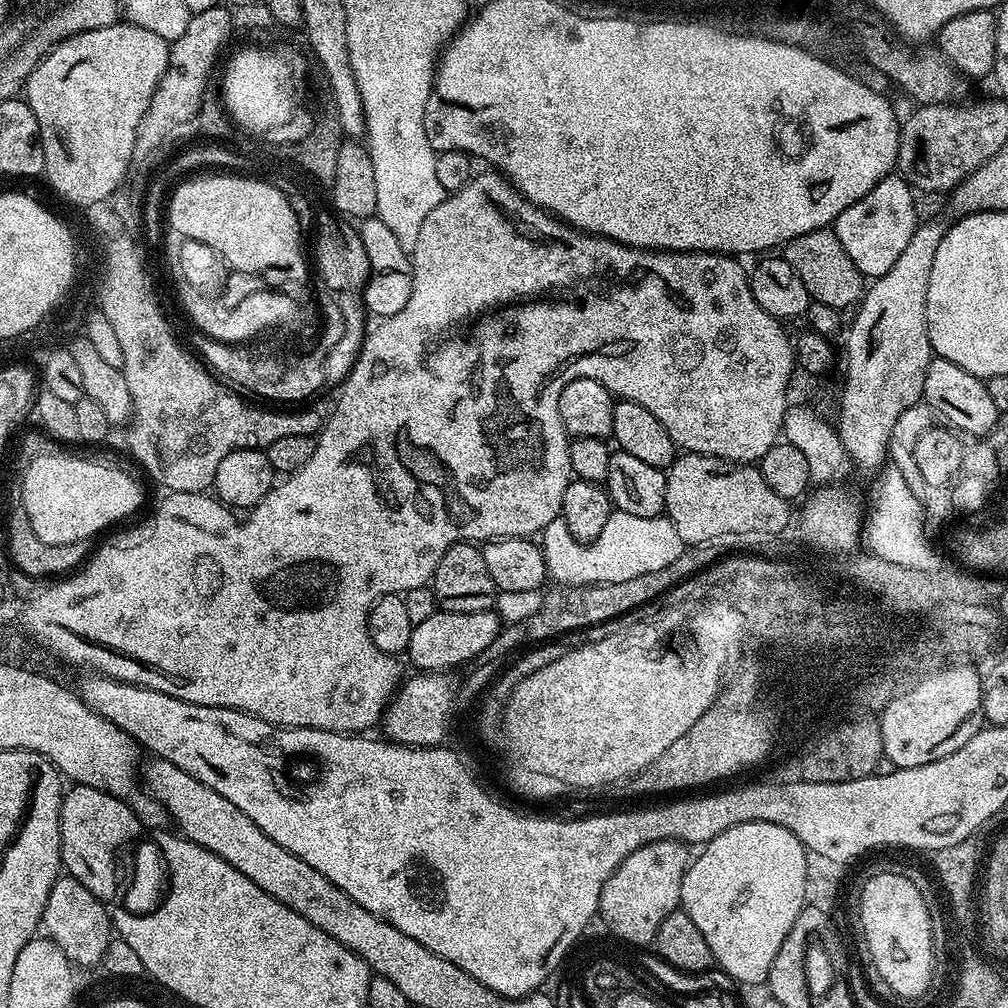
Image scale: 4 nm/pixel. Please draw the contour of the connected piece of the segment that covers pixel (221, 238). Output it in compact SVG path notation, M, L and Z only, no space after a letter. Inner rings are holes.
M200 174L196 176L197 180L185 179L175 185L176 193L173 194L172 201L168 200L166 204L166 220L168 218L171 230L178 231L186 239L194 239L204 244L208 249L215 251L223 262L240 264L240 274L258 274L264 268L288 268L288 272L303 277L306 270L304 248L300 245L302 224L295 214L293 201L287 200L275 183L264 188L268 182L264 178L259 184L247 184L244 174L208 175L212 174Z

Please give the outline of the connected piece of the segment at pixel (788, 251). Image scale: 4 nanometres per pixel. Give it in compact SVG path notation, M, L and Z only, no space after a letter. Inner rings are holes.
M831 227L798 234L798 238L783 245L782 255L790 266L794 266L794 274L802 278L802 286L806 286L809 297L817 304L841 310L851 309L866 291L865 276L860 273L858 266L854 266L850 254L846 254L846 249L842 247L842 242L838 242Z

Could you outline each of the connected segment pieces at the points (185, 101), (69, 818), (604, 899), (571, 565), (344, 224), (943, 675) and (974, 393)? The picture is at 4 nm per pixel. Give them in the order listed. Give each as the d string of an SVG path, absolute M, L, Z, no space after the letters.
M217 6L210 10L193 13L185 33L171 41L168 49L168 65L164 76L158 82L152 97L148 99L148 109L136 131L135 155L148 156L167 136L172 136L188 119L197 115L206 99L208 75L217 67L216 56L219 48L227 45L230 32L227 21L231 11Z
M72 784L69 789L60 801L60 863L63 871L82 882L94 898L111 902L118 896L116 851L142 832L142 825L126 800L85 784Z
M659 840L653 844L644 844L638 850L634 850L629 856L613 870L606 886L602 886L600 895L599 919L604 919L604 924L613 932L617 941L622 938L628 940L653 940L658 934L658 926L666 914L677 911L681 907L680 891L684 874L690 863L689 845L680 843L679 840Z
M613 511L606 518L606 526L602 526L602 534L590 541L576 540L570 533L566 522L557 518L544 527L542 547L549 577L560 586L583 586L586 584L605 584L606 582L626 582L626 578L634 578L638 574L650 574L650 570L662 570L662 566L670 566L678 554L682 554L686 545L678 538L678 530L674 530L674 522L667 515L654 518L637 518L635 514Z
M332 216L322 217L320 229L316 232L316 268L320 271L320 284L333 296L345 323L342 340L335 343L334 348L326 354L324 362L325 385L339 386L352 373L352 368L360 357L360 347L364 344L364 287L368 284L370 273L366 246L362 246L359 231L355 227L349 228L347 219Z
M970 665L956 666L935 674L932 680L921 679L920 682L921 688L890 702L879 717L884 755L895 762L898 768L917 768L926 766L938 758L946 758L962 746L966 746L966 742L970 742L970 738L974 738L974 734L978 734L986 724L982 706L982 681Z
M933 358L926 370L922 400L932 407L932 411L945 425L953 429L961 428L956 430L972 438L987 437L1002 415L995 408L987 383L981 377L962 370L962 366L954 366L954 362L939 358Z

